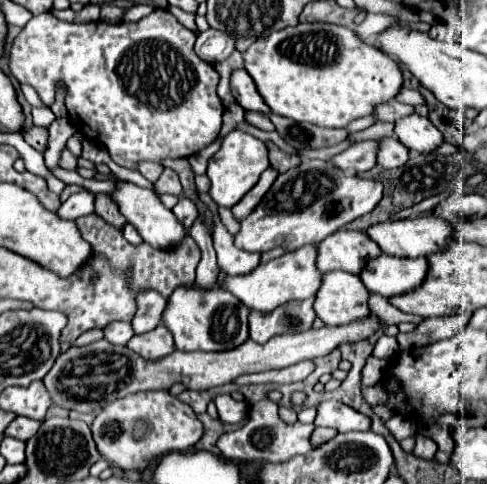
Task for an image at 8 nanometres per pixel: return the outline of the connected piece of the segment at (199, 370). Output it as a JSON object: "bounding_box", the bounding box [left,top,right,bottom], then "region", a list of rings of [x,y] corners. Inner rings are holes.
{"bounding_box":[43,316,385,412],"region":[[[367,316],[365,320],[357,320],[357,324],[347,324],[345,328],[323,326],[319,330],[311,328],[297,334],[281,334],[273,336],[265,344],[257,344],[253,340],[245,340],[241,346],[225,350],[225,352],[181,352],[175,350],[169,356],[159,360],[145,360],[137,352],[131,352],[127,346],[117,346],[103,340],[97,340],[87,346],[71,346],[67,352],[59,354],[53,368],[43,378],[47,392],[55,406],[75,410],[75,412],[95,412],[117,400],[119,396],[135,394],[141,390],[169,390],[173,384],[183,384],[193,390],[207,390],[213,386],[229,384],[241,374],[287,368],[301,360],[311,360],[317,356],[329,354],[343,342],[357,342],[371,336],[379,326],[385,326],[379,318]]]}

